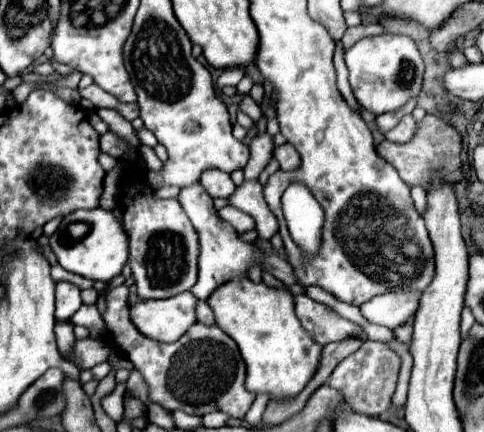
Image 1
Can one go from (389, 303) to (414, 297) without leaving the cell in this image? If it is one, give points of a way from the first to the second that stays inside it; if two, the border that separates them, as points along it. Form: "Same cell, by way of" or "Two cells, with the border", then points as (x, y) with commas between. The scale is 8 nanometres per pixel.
Same cell, by way of (401, 300)

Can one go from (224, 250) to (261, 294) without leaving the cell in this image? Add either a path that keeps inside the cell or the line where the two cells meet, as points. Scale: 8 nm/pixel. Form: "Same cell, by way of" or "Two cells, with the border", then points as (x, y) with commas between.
Two cells, with the border (206, 301), (218, 286), (223, 286), (234, 278), (243, 278), (248, 275)

